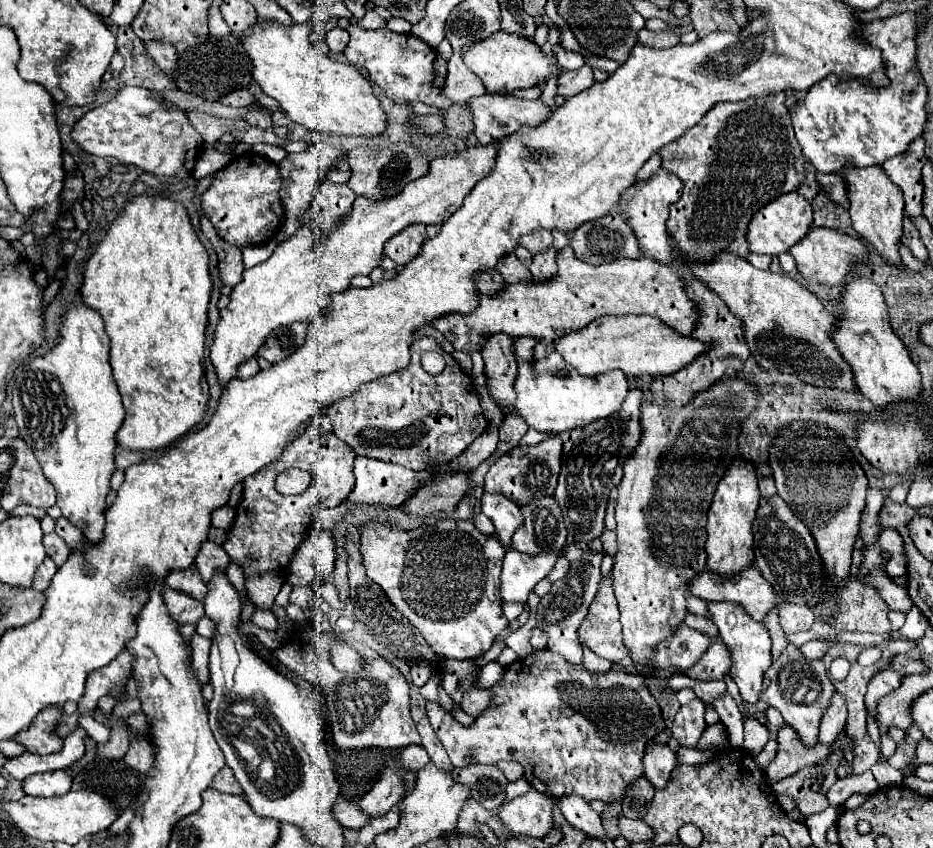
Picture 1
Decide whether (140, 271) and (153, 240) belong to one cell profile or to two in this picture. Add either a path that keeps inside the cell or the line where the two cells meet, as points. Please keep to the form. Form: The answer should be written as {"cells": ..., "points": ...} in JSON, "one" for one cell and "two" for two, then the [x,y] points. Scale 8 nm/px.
{"cells":"one","points":[[137,269],[153,258]]}

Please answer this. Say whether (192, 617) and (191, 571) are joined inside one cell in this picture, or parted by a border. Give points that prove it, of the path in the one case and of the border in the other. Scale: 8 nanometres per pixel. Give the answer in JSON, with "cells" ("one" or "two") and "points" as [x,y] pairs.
{"cells":"two","points":[[164,586],[188,593],[191,597],[195,597],[195,599],[203,602]]}

